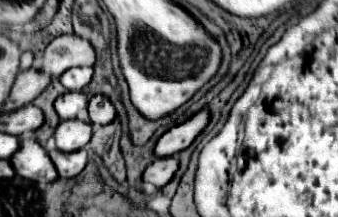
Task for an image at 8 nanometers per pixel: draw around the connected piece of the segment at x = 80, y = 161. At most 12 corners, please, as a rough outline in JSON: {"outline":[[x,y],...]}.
{"outline":[[86,149],[50,151],[62,179],[76,177],[88,163]]}

